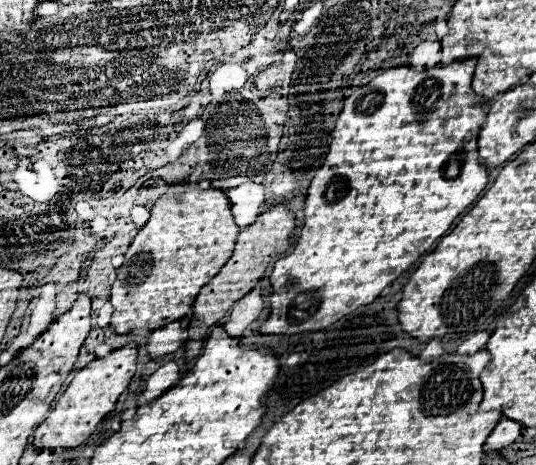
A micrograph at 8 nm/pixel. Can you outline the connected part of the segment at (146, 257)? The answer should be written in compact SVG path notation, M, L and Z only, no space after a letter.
M189 182L171 184L169 192L153 206L151 218L145 228L141 228L135 242L129 246L125 254L125 264L117 270L117 280L111 290L111 304L115 308L111 318L113 330L117 334L129 334L135 328L145 328L151 332L167 326L169 322L185 318L191 312L191 306L201 286L205 286L213 276L217 276L225 262L231 258L237 234L239 228L233 220L231 204L223 190L203 190L199 184Z

